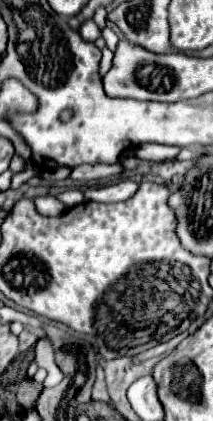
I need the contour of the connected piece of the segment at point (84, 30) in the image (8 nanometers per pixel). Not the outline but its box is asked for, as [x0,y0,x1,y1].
[78,19,100,41]

